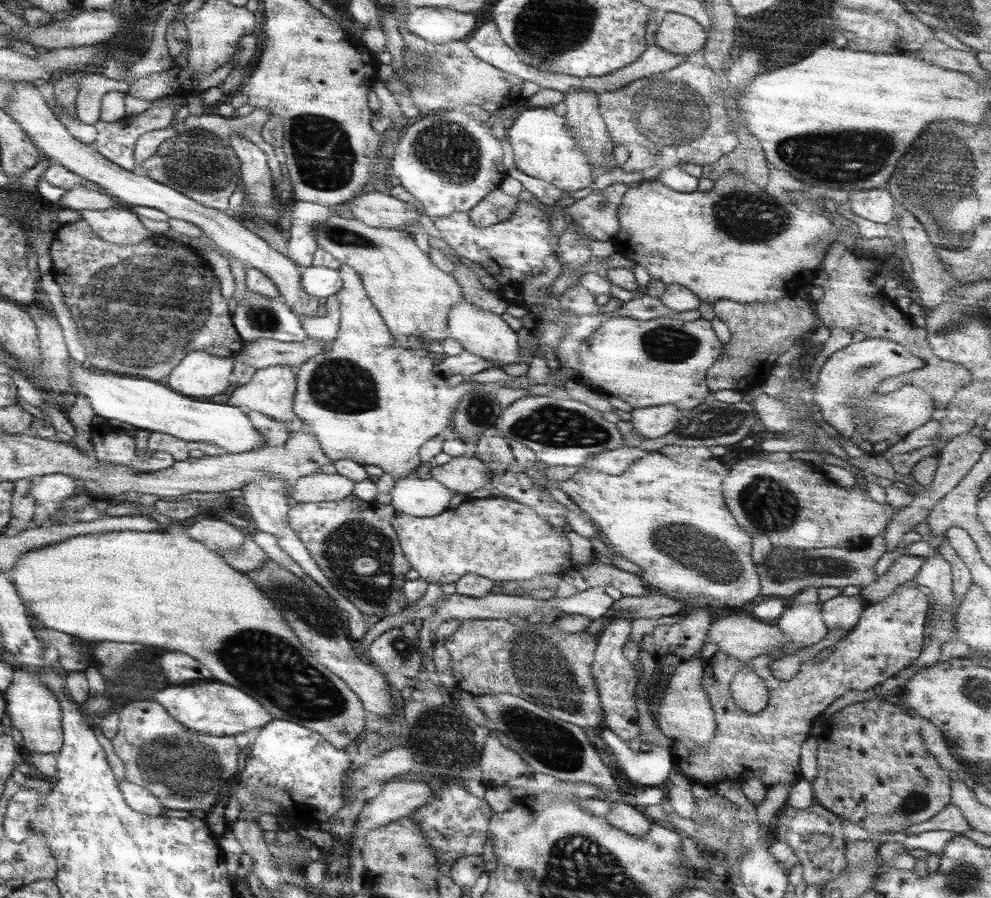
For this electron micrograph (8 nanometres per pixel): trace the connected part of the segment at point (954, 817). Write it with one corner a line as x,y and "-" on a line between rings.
948,803
946,805
946,808
943,808
940,812
938,812
938,814
935,814
930,820
927,820
926,822
922,822
920,824
913,824
912,826
909,826
908,828
904,829
902,835
896,836
903,837
905,835
915,835
920,834
921,832
926,832
927,830
947,830
950,832
956,832
957,834
962,834
970,829
971,826
969,822
964,818
964,815
960,812
960,809
956,805

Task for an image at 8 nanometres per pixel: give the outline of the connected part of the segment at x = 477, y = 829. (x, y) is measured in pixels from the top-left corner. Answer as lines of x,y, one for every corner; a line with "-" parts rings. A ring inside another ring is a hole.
449,702
424,711
414,726
410,726
409,748
417,756
417,768
413,772
418,774
417,781
433,790
433,797
417,808
411,819
435,850
439,871
444,876
451,874
452,865
459,858
481,855
489,837
488,823
494,812
484,799
468,793
463,785
464,779
479,775
481,750
491,732
486,726
472,723

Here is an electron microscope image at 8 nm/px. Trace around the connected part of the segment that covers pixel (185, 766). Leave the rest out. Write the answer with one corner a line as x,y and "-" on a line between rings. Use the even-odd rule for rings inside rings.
132,701
118,710
120,724
118,734
111,739
114,752
122,760
125,779
132,784
147,788
170,810
204,810
207,813
214,807
220,788
231,774
237,770
240,751
232,736
208,736
184,728
170,716
170,713
156,701

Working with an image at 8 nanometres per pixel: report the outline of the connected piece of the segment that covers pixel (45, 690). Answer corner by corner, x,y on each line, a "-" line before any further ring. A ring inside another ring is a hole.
17,666
14,668
13,679
10,686
4,692
6,699
6,709
12,719
14,729
22,732
23,747
28,752
36,754
57,754
63,745
63,731
61,723
61,706
54,693
39,679
37,672

